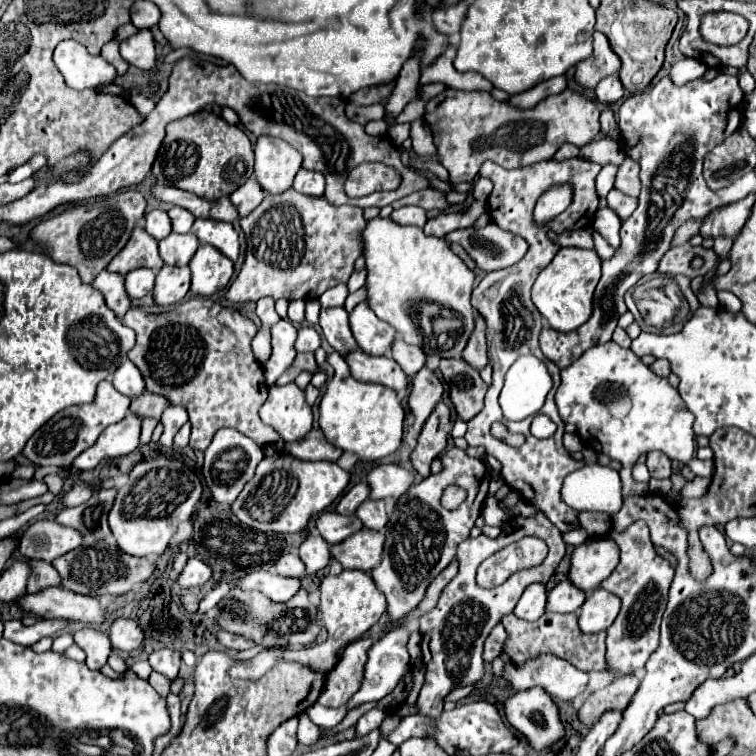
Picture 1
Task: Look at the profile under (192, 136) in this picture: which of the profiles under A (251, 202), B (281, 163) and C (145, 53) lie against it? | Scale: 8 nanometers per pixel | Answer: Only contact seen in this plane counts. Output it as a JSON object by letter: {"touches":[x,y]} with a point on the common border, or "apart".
{"A":{"touches":[241,185]},"B":{"touches":[253,160]},"C":"apart"}

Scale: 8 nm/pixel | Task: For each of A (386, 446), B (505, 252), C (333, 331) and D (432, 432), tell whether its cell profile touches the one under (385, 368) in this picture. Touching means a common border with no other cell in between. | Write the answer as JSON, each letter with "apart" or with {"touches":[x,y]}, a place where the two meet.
{"A":{"touches":[369,382]},"B":"apart","C":{"touches":[350,352]},"D":"apart"}

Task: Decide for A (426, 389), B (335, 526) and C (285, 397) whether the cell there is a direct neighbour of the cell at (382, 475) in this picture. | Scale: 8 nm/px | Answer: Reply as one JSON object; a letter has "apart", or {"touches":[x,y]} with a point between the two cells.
{"A":"apart","B":"apart","C":"apart"}

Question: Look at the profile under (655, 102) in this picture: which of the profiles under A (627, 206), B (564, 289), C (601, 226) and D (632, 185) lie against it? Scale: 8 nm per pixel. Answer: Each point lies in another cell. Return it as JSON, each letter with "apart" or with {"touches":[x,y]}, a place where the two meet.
{"A":{"touches":[633,211]},"B":{"touches":[592,310]},"C":{"touches":[619,236]},"D":{"touches":[638,172]}}

